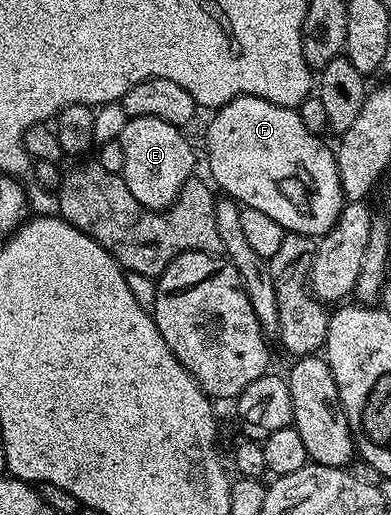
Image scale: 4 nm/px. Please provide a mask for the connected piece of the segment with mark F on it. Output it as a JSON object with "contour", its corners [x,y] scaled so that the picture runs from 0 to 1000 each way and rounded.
{"contour":[[[606,186],[601,194],[586,194],[581,202],[570,202],[540,225],[547,227],[540,229],[537,243],[527,249],[527,318],[537,324],[540,342],[535,342],[535,348],[560,367],[568,363],[578,371],[570,375],[586,386],[606,388],[619,404],[665,408],[670,414],[685,416],[685,423],[706,423],[706,431],[716,431],[716,439],[742,454],[821,462],[834,456],[839,447],[849,447],[849,439],[864,429],[864,417],[872,416],[880,402],[880,383],[870,361],[870,346],[864,344],[864,305],[857,289],[847,282],[841,287],[831,280],[836,274],[826,266],[798,260],[798,252],[788,252],[788,245],[777,245],[777,237],[767,237],[767,221],[754,212],[706,206],[706,198],[685,198],[675,190]]]}

